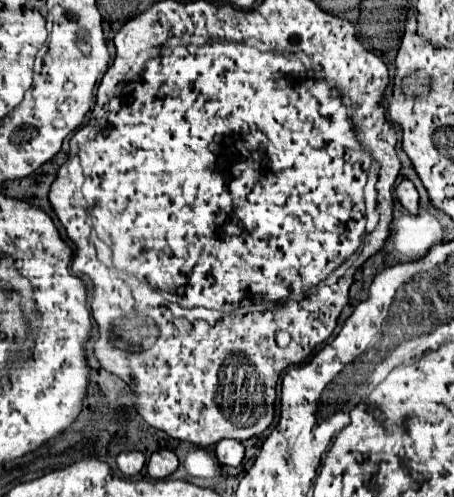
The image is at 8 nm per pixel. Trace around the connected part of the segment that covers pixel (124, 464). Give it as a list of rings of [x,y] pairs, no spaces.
[[[138,450],[120,452],[118,458],[116,458],[116,464],[118,464],[118,468],[122,470],[124,476],[136,476],[144,468],[144,462],[146,462],[146,458]]]

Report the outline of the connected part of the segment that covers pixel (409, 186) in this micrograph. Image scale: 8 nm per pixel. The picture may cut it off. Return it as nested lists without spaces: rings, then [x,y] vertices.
[[[402,180],[396,188],[396,196],[400,200],[400,204],[410,212],[410,214],[418,214],[418,190],[414,188],[414,184],[410,180]]]

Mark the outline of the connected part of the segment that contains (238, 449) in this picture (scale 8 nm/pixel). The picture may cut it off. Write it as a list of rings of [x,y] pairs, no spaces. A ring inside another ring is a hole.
[[[220,440],[216,444],[216,456],[218,456],[220,464],[240,466],[240,462],[244,458],[244,446],[238,440]]]

